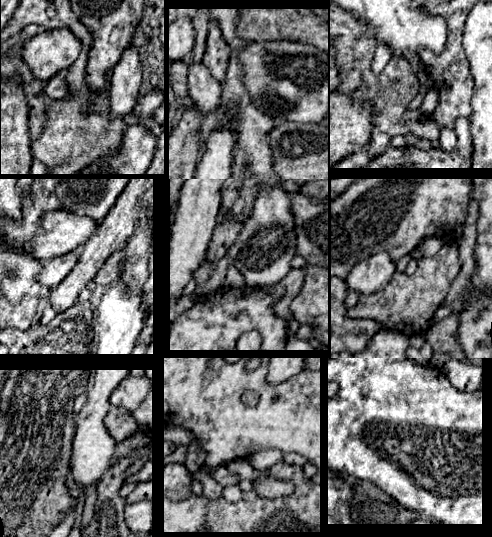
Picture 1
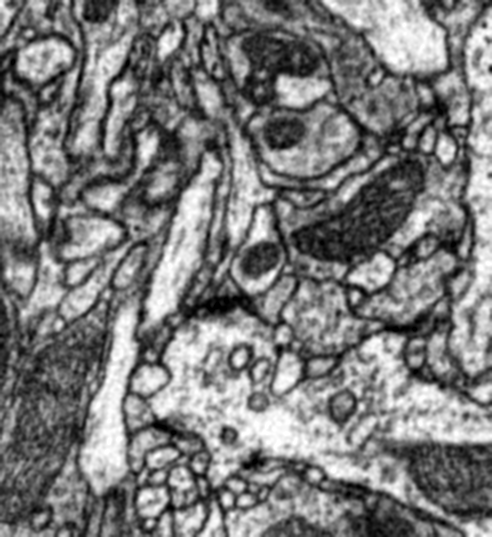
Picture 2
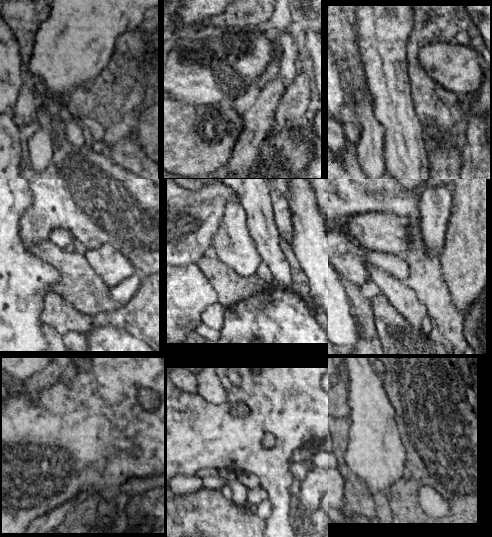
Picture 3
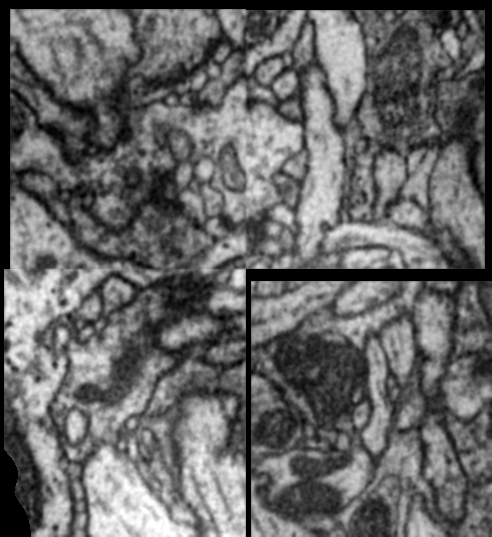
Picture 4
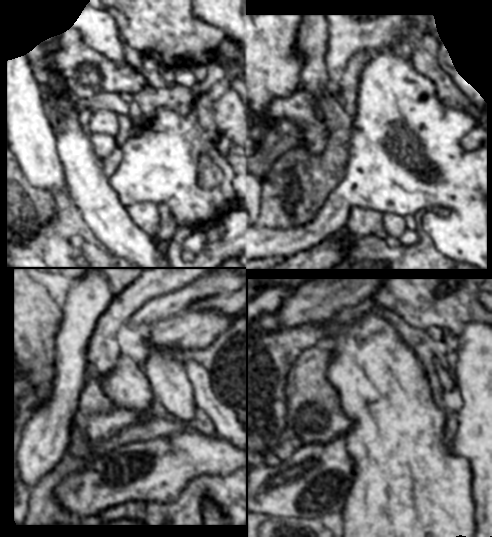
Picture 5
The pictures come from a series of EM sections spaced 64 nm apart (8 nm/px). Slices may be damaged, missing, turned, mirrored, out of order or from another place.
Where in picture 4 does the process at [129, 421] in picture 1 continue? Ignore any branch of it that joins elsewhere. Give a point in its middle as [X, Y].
[293, 108]

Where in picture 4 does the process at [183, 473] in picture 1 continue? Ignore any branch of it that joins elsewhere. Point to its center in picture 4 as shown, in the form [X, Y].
[269, 68]

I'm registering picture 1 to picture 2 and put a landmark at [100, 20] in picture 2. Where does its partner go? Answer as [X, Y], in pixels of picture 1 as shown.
[101, 14]

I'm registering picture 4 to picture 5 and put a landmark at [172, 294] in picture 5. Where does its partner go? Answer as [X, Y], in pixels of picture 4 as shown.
[329, 257]

